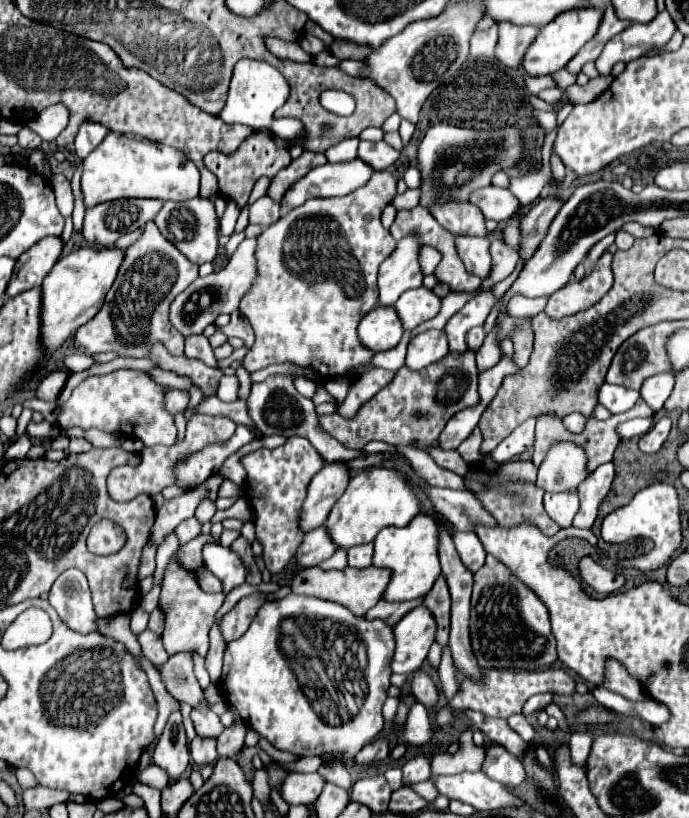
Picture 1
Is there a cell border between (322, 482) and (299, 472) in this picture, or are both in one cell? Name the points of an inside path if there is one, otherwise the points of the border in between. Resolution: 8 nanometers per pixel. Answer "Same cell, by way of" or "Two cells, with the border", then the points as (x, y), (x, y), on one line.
Two cells, with the border (304, 536), (300, 534), (298, 526), (300, 506), (302, 506), (306, 497), (307, 487), (311, 479), (321, 471), (324, 464)

